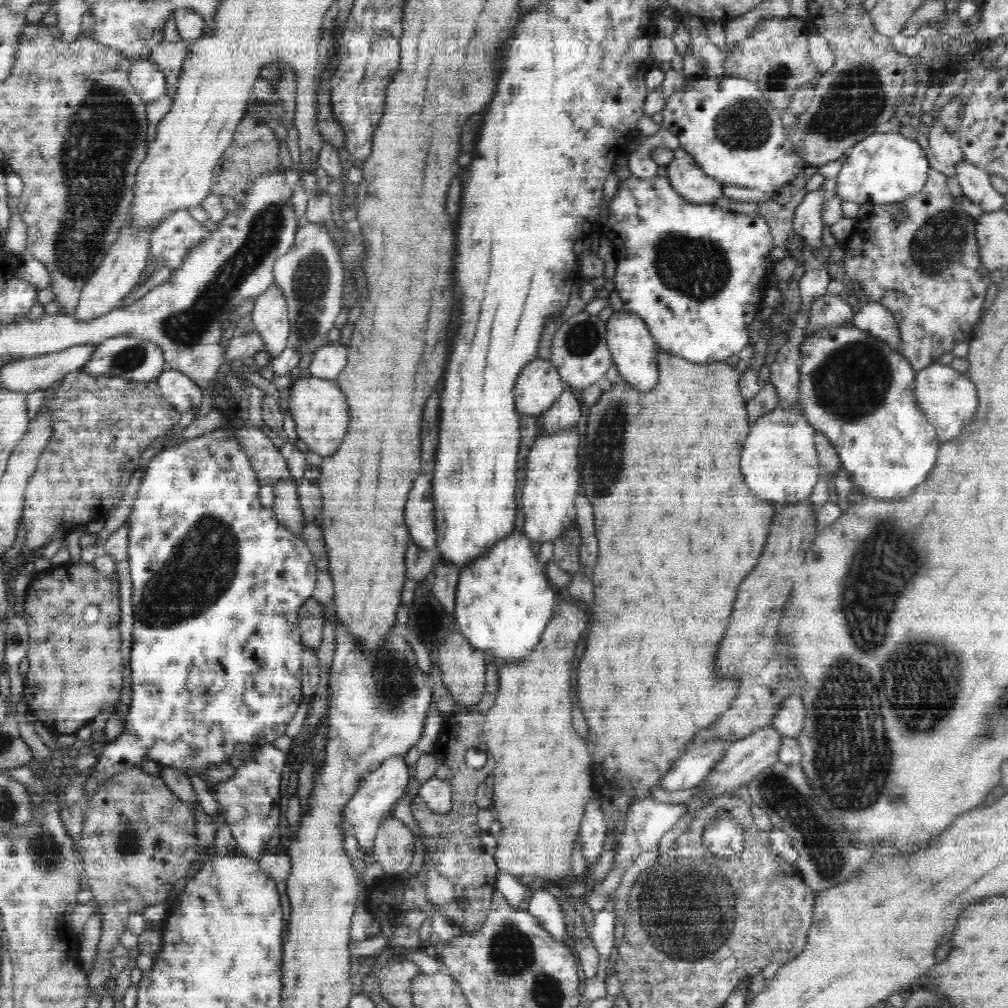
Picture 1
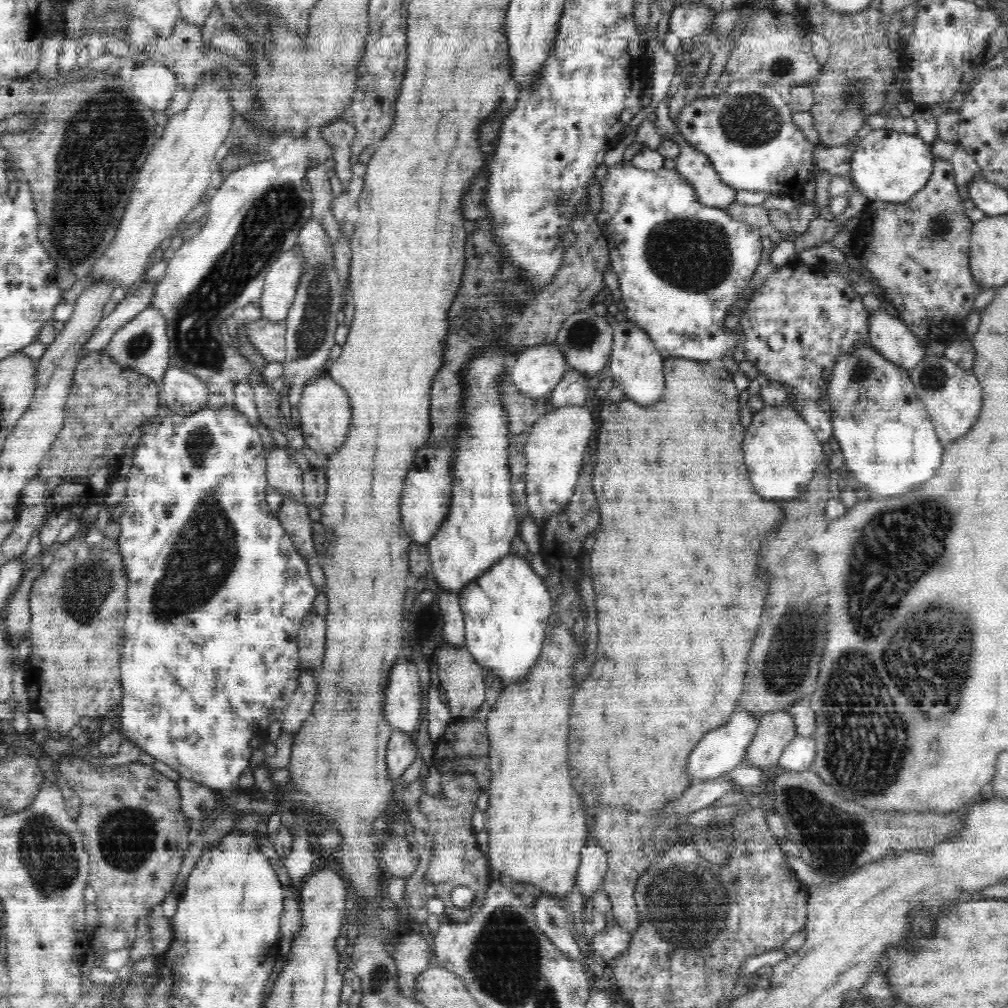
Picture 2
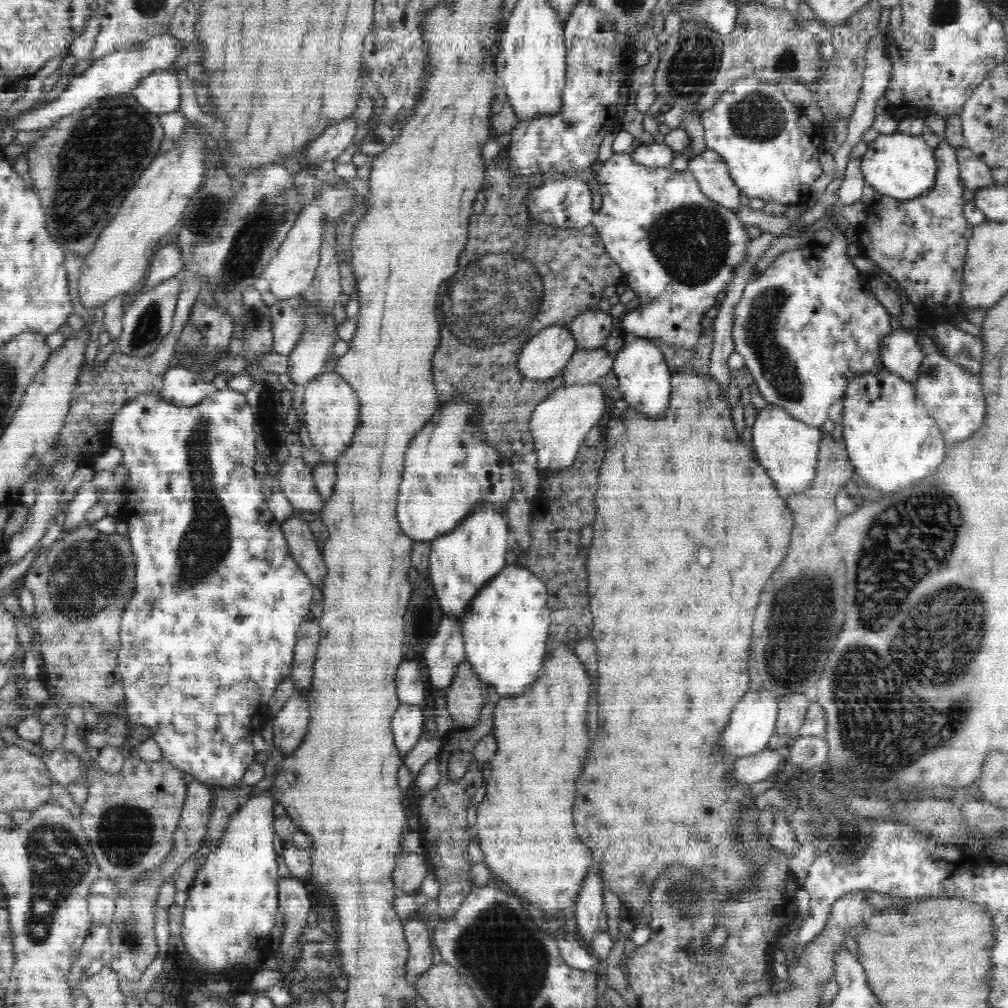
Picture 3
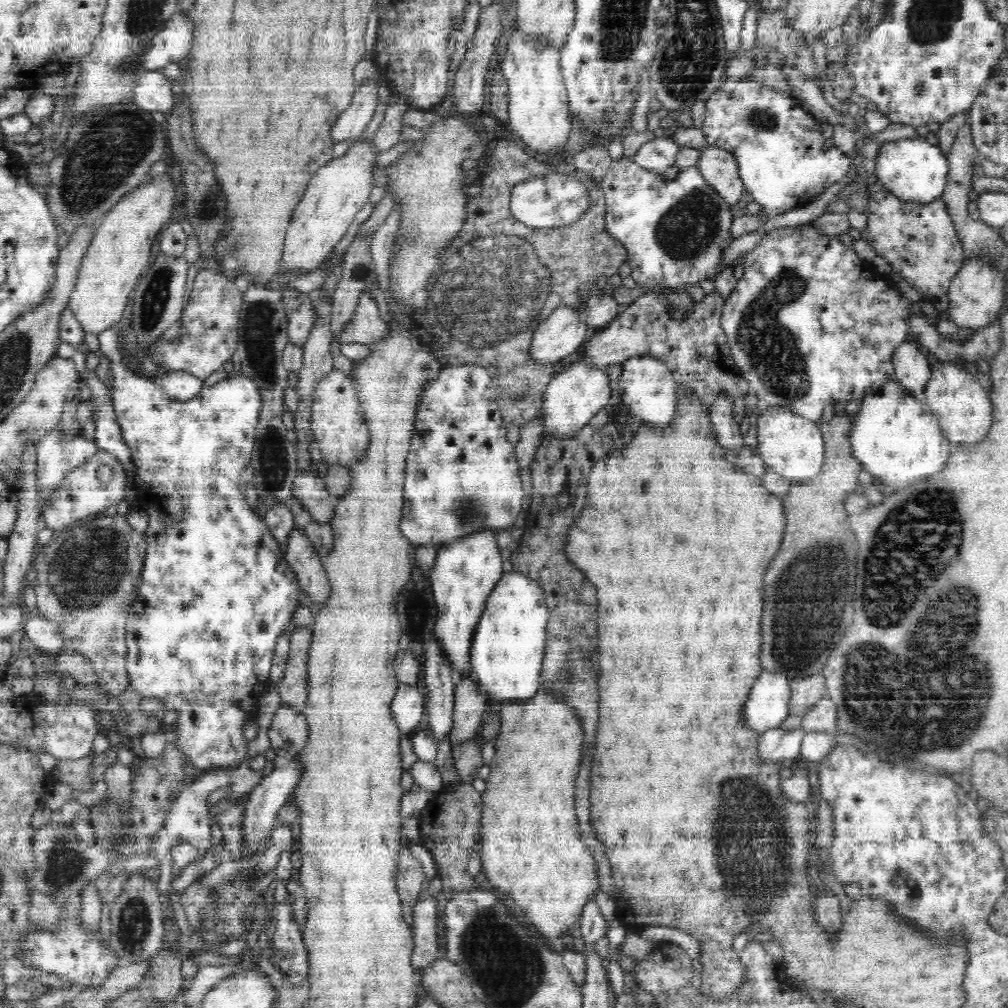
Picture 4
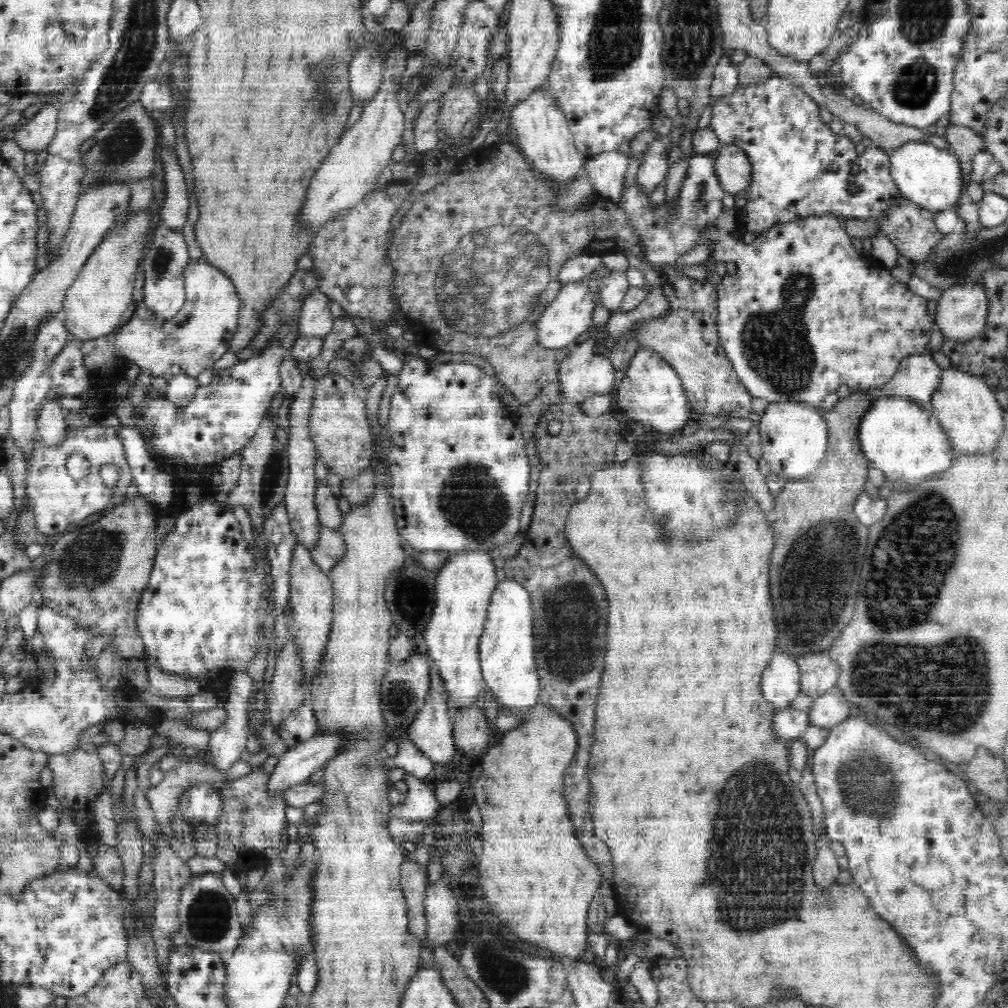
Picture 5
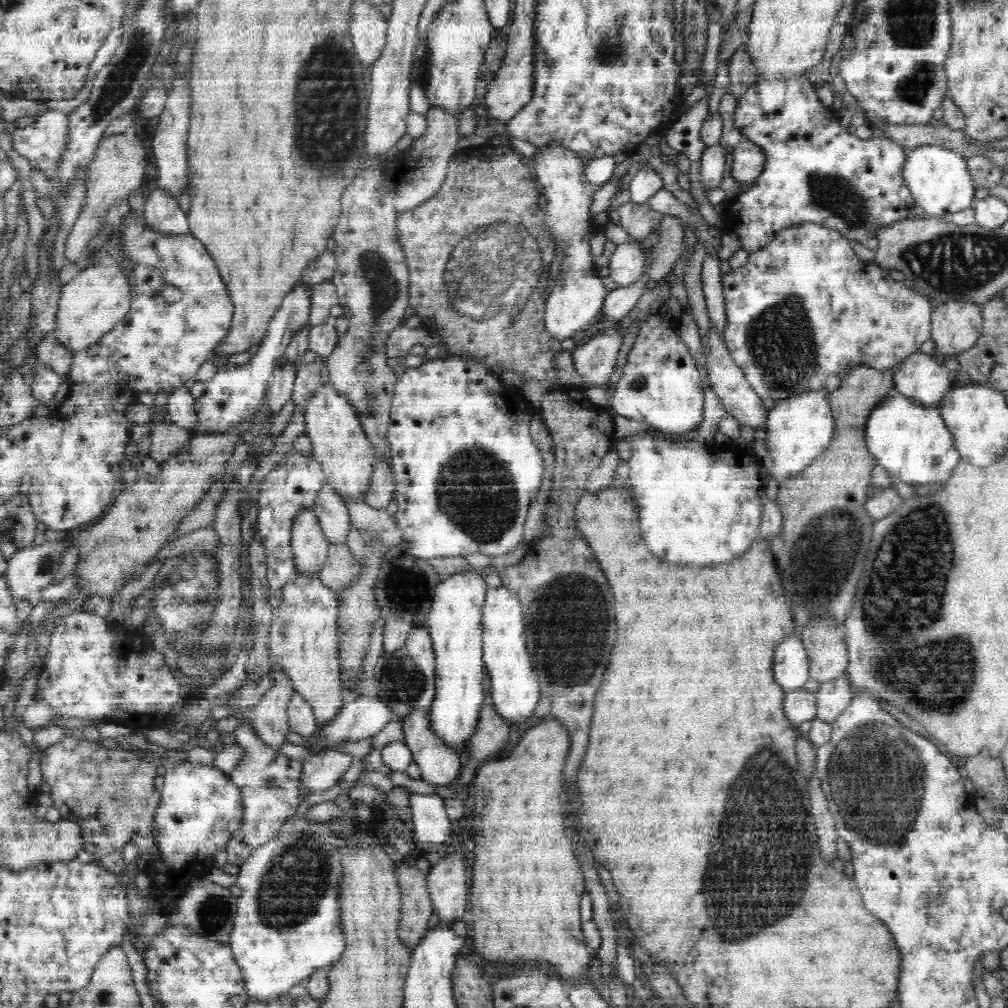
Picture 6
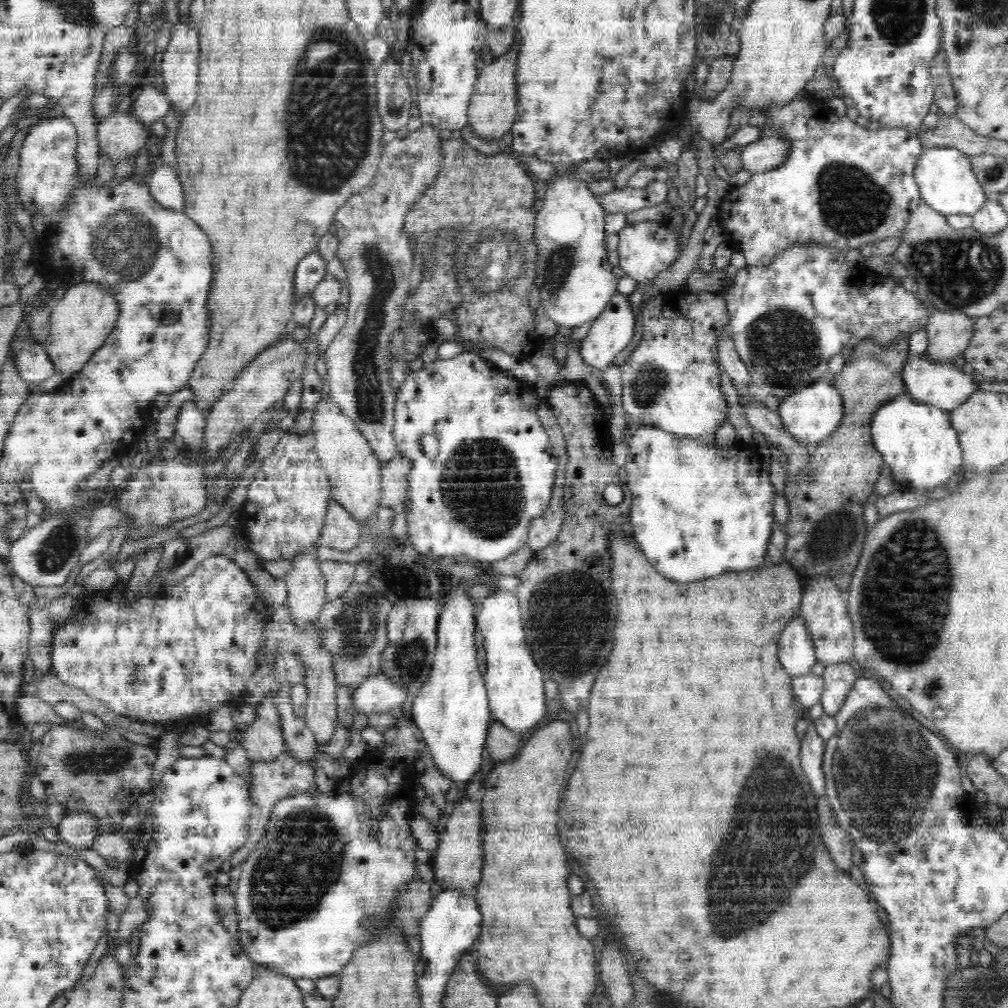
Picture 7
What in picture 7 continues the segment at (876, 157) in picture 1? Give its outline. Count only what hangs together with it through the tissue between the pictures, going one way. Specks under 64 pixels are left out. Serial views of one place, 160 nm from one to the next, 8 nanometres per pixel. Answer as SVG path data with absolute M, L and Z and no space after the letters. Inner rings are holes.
M933 147L925 150L916 163L914 175L923 202L945 217L950 214L973 215L988 201L986 191L973 173L971 157L956 148Z

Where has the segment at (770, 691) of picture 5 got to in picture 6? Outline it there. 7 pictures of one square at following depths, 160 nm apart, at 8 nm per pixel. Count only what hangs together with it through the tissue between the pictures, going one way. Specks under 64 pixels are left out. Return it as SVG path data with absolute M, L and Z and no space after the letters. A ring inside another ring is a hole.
M792 633L778 644L773 664L775 681L784 692L803 688L809 678L809 660L801 637Z

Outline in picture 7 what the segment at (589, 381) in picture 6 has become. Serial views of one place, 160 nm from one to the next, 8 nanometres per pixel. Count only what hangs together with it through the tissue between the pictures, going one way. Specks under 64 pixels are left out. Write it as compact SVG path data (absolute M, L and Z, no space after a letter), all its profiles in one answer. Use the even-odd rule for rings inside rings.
M616 292L608 306L604 308L604 312L599 314L598 318L592 320L589 333L580 345L580 355L582 355L582 359L584 359L584 363L589 369L604 369L608 367L612 364L616 355L622 352L628 346L630 340L632 340L634 330L638 325L635 324L636 317L632 313L631 305L630 296Z

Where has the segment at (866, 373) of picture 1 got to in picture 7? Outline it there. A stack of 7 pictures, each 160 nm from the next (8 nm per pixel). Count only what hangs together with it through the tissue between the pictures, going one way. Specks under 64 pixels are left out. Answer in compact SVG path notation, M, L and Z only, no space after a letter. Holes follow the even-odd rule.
M907 393L896 395L876 412L871 423L871 437L884 464L892 469L893 478L905 480L916 486L916 490L946 486L951 476L961 473L963 452L949 412L918 402Z

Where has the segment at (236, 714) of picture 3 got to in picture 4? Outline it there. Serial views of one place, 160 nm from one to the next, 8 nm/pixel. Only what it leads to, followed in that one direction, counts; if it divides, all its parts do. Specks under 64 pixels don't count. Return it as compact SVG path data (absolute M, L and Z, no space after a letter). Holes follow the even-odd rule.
M115 328L103 330L98 333L101 351L110 360L111 370L114 375L112 390L112 409L118 421L118 427L122 431L122 438L126 446L132 453L132 462L135 466L135 477L130 481L130 492L135 497L135 502L139 508L148 514L148 527L143 534L147 543L147 551L141 572L139 589L136 593L135 601L131 604L131 609L127 612L127 646L126 664L129 684L132 688L148 698L152 696L159 698L163 702L165 710L178 712L178 720L175 723L176 730L172 732L173 740L178 742L179 750L183 751L187 764L201 774L216 768L238 768L242 760L246 758L248 750L248 739L244 737L244 720L252 718L248 712L243 712L240 703L244 698L251 695L257 698L267 692L270 676L270 666L274 658L274 648L276 640L280 639L287 632L287 628L292 629L292 614L300 608L300 594L302 589L297 584L296 573L292 572L288 563L284 560L280 545L276 544L276 539L268 530L265 519L250 508L245 498L245 486L243 486L242 472L249 467L250 458L255 445L257 435L258 420L260 418L261 398L258 387L252 380L239 376L232 376L224 381L218 382L213 386L204 386L196 398L187 401L177 401L170 399L160 388L158 382L154 382L146 377L135 376L124 364L124 354L118 346L118 332Z

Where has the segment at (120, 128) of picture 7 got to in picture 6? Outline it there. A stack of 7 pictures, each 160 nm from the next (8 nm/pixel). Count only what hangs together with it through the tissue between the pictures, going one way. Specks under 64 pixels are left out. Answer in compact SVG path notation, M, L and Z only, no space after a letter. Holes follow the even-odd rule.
M124 132L110 138L106 137L106 140L100 142L96 155L92 158L92 164L87 170L86 200L73 229L68 233L65 244L64 256L68 261L78 260L78 257L84 255L86 246L93 244L90 240L98 236L106 212L114 206L114 202L128 200L140 187L146 165L144 158L146 150L142 148L142 140L138 136L128 136L128 133Z

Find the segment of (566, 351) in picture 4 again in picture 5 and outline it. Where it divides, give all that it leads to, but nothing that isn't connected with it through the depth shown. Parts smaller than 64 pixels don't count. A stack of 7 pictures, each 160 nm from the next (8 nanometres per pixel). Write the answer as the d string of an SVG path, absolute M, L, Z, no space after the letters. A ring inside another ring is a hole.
M582 281L564 284L564 288L548 304L537 322L537 339L540 346L544 349L563 349L578 340L578 336L594 323L592 312L596 304L592 300L592 293L594 292L590 292L590 288L582 284Z

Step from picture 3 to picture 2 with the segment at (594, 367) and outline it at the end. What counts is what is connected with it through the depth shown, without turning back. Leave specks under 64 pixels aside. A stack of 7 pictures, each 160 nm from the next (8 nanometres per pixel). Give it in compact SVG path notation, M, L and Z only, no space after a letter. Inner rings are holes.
M568 368L568 372L566 372L565 376L558 382L558 385L550 394L549 402L552 406L584 404L589 388L594 381L594 379L578 373L578 370Z

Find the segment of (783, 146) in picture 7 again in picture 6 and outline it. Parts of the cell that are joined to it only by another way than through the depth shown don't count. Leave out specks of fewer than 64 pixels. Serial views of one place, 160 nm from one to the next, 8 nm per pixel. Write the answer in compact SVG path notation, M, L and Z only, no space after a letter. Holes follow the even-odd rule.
M749 140L740 142L732 152L730 176L743 186L753 183L764 170L766 154L764 148L758 147L754 142Z

